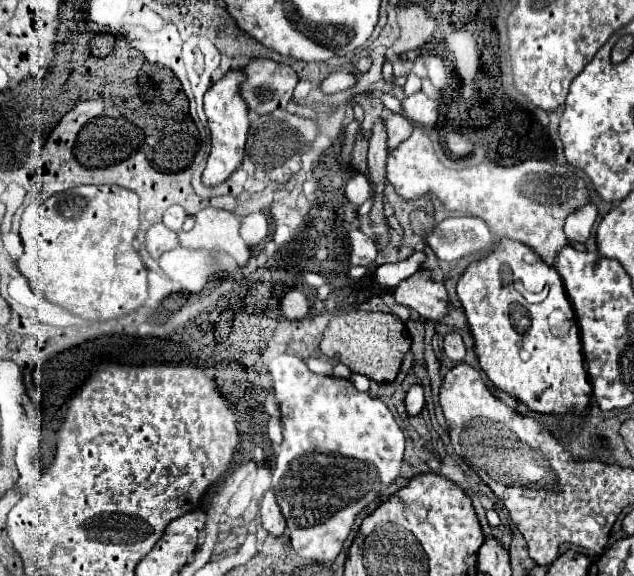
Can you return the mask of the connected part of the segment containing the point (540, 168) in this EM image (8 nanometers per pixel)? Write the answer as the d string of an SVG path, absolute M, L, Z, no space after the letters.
M415 129L407 141L387 151L385 173L387 181L407 201L415 201L433 191L447 209L481 217L491 225L495 237L509 237L529 245L547 265L553 265L559 249L567 245L563 233L567 215L591 201L587 183L575 175L575 169L569 165L527 159L511 167L487 161L461 171L447 169L435 157L431 139L421 129Z

